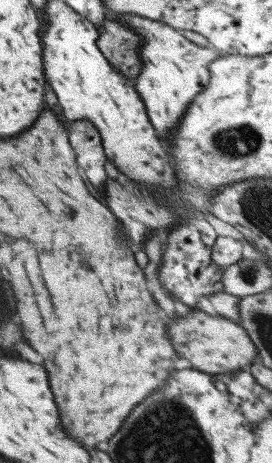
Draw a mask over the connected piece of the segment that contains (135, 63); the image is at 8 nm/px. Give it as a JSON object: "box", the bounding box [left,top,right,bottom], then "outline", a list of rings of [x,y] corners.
{"box":[96,18,142,81],"outline":[[[110,18],[105,19],[97,30],[96,46],[102,56],[115,71],[134,81],[142,66],[138,56],[140,37],[124,23]]]}

